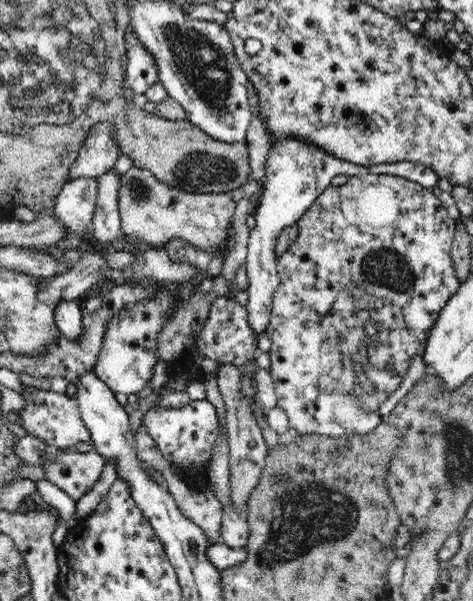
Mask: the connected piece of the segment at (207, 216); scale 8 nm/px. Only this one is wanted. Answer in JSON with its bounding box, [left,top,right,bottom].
[118,167,236,253]

